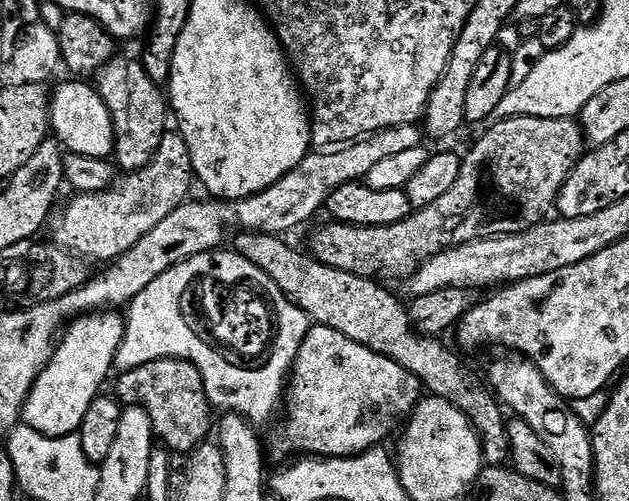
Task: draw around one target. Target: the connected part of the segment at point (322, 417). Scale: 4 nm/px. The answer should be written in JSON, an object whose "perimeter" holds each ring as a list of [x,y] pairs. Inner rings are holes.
{"perimeter":[[[313,325],[304,338],[286,386],[288,419],[280,430],[280,450],[284,454],[296,454],[292,456],[315,456],[321,460],[354,458],[384,444],[380,442],[386,441],[392,433],[395,435],[421,401],[421,382],[406,372],[402,364],[362,344],[354,344],[354,340],[342,336],[342,332],[334,332],[334,328]]]}

